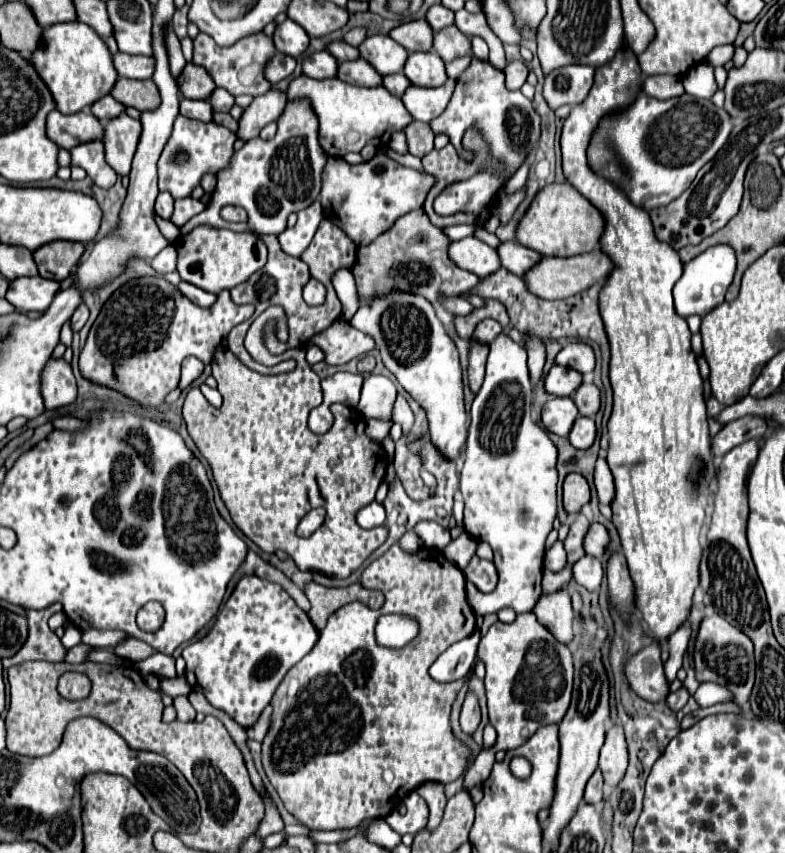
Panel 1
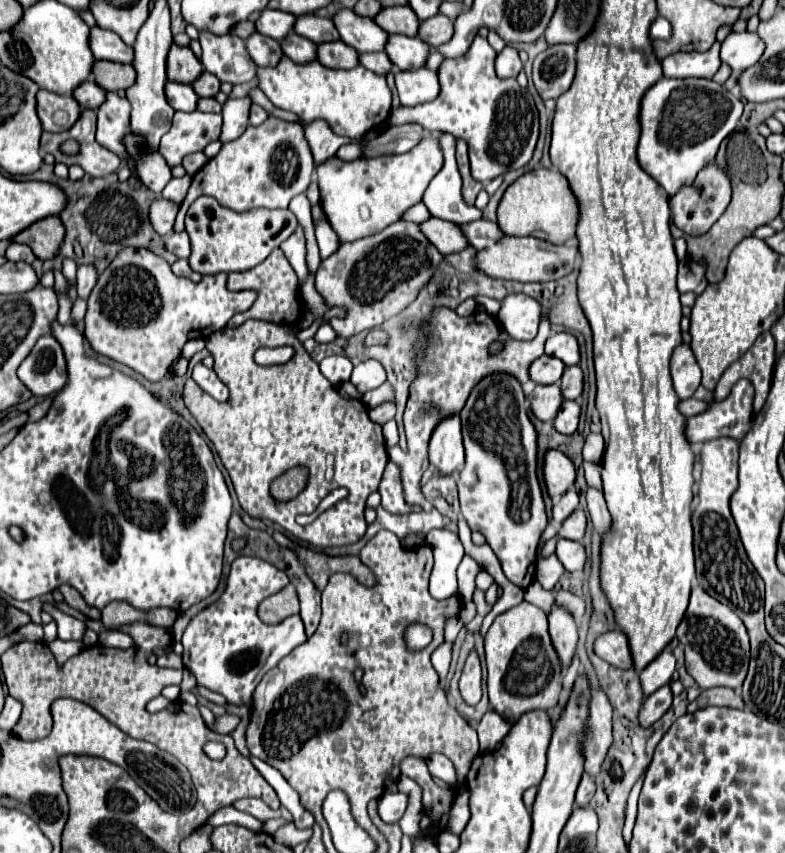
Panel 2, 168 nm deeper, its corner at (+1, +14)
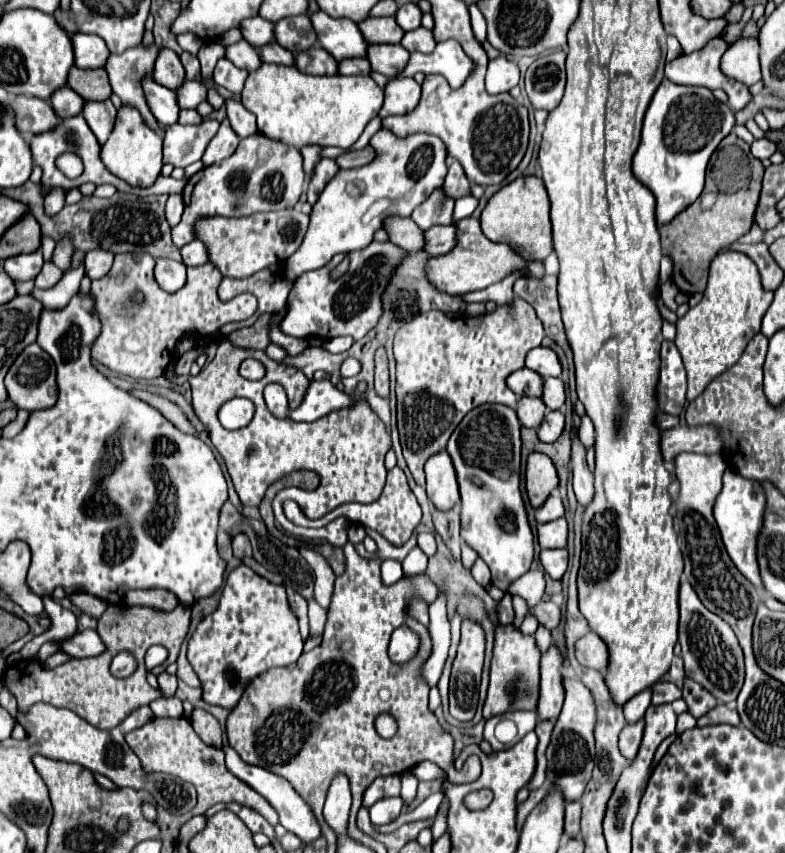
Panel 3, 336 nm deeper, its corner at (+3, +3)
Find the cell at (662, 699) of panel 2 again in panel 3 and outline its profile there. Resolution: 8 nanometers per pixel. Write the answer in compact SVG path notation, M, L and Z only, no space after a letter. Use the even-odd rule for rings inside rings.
M644 719L626 725L620 733L620 753L628 759L634 759L636 751L640 749L642 737L644 737Z

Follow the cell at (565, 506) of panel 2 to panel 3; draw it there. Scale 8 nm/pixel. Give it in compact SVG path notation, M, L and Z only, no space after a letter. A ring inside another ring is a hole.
M554 491L548 501L536 509L536 521L538 523L550 523L552 519L560 519L564 517L564 505L562 505L562 499L560 499L560 493Z

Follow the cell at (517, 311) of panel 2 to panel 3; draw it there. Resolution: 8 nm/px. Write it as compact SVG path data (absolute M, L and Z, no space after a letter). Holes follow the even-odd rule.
M508 275L504 281L494 283L488 289L476 291L476 293L468 293L464 295L466 301L494 301L496 305L510 305L514 301L514 293L512 293L512 285L518 279L518 275Z

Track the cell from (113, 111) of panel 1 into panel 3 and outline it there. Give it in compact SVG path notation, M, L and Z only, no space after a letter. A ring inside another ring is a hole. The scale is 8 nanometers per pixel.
M62 87L60 91L54 91L54 95L52 95L52 107L54 107L56 115L62 117L62 119L80 115L84 103L86 103L86 99L80 97L80 95L78 95L74 89L70 89L70 87Z

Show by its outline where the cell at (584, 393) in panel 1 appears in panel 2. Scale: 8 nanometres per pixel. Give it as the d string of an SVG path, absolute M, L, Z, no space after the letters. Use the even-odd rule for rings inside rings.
M580 366L564 368L564 374L560 378L560 390L566 400L578 400L582 394L582 370Z

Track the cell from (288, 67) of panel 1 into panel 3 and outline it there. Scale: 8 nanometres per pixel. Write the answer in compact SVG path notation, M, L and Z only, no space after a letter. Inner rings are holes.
M244 39L234 43L234 45L228 45L226 47L226 57L240 69L246 69L246 71L256 71L260 69L262 65L262 59L258 55L258 49L254 49L250 43L246 43Z

